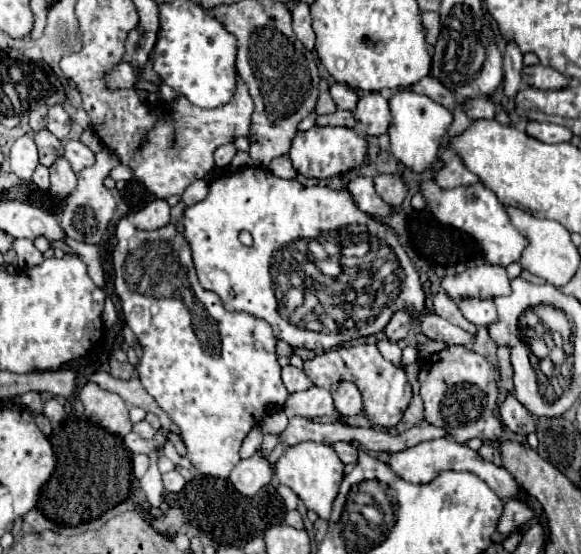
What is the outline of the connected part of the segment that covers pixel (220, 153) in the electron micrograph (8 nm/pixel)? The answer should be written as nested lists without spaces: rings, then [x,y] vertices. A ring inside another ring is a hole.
[[[227,143],[227,145],[219,147],[219,149],[215,151],[215,165],[217,165],[219,169],[229,167],[235,155],[237,155],[237,149],[235,149],[235,145],[233,145],[233,143]]]

